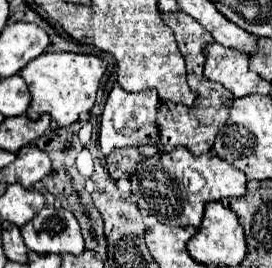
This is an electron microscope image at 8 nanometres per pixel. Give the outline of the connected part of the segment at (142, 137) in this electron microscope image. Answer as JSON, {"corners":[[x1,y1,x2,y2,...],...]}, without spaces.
{"corners":[[114,83,114,87,106,99,102,117,100,117,100,147,102,147,104,155,110,155,112,149,128,147,128,145,146,145,146,143,158,145,160,143,158,127,154,127,158,103,160,103,160,99,154,89,128,93,118,83]]}

